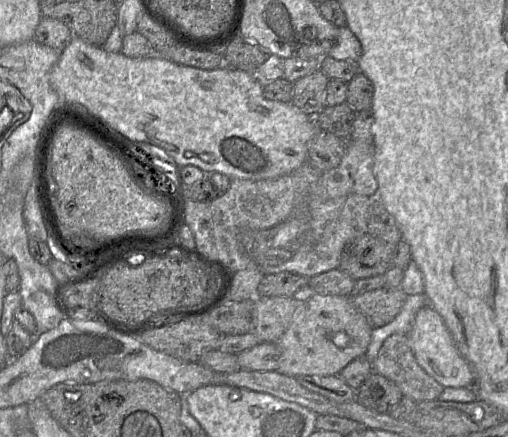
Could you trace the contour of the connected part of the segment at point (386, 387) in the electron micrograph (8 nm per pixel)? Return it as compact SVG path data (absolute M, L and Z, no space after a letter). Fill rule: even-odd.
M372 371L356 390L355 400L370 410L389 414L402 398L400 388L393 381Z

